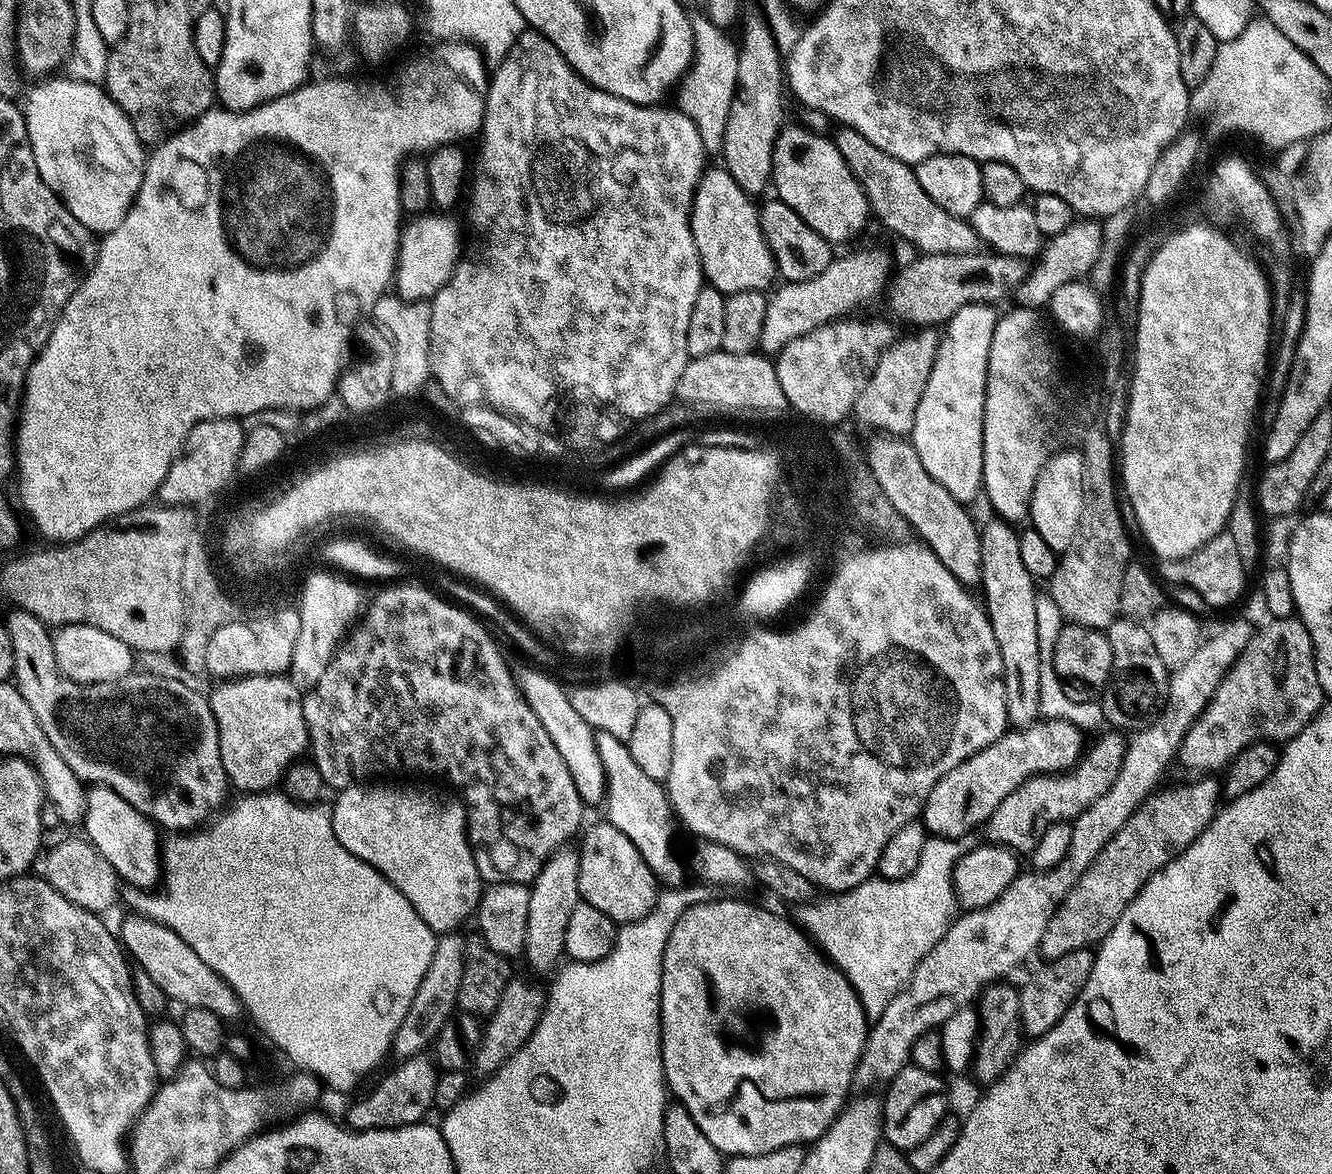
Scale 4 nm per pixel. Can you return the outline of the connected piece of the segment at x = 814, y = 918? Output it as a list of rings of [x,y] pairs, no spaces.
[[[968,832],[958,840],[931,835],[922,848],[921,861],[912,874],[902,879],[871,876],[850,891],[831,893],[814,898],[795,907],[795,921],[822,949],[843,975],[854,986],[870,1022],[882,1016],[890,1002],[908,983],[921,958],[941,941],[958,914],[956,895],[953,892],[952,870],[956,861],[982,842],[979,833]]]

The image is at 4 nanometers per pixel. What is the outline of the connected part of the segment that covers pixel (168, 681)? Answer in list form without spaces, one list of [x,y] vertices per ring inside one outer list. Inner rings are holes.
[[[18,606],[13,607],[11,611],[12,613],[8,617],[3,617],[2,622],[8,628],[10,643],[14,645],[12,675],[16,689],[20,691],[22,698],[26,698],[30,710],[34,710],[34,718],[38,718],[38,726],[42,726],[42,734],[46,734],[50,746],[54,746],[54,750],[58,750],[58,754],[62,754],[62,762],[66,762],[66,766],[70,766],[70,770],[74,770],[74,774],[78,774],[78,778],[84,781],[85,785],[114,790],[114,794],[126,798],[126,802],[130,802],[130,806],[134,806],[134,810],[138,810],[143,816],[147,816],[153,824],[161,829],[169,828],[167,831],[172,834],[191,832],[209,823],[225,807],[226,801],[229,799],[230,785],[226,770],[222,766],[218,726],[212,708],[208,704],[208,696],[205,693],[195,692],[190,685],[183,684],[182,681],[175,680],[172,676],[155,676],[152,672],[140,672],[140,670],[133,670],[126,678],[118,678],[114,682],[98,682],[97,684],[74,682],[63,676],[58,670],[54,658],[54,646],[52,645],[53,633],[50,631],[49,625],[42,623],[38,618],[34,618],[34,614],[22,610]]]

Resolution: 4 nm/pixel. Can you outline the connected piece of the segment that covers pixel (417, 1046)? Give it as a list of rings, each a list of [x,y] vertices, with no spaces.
[[[459,931],[437,935],[434,958],[430,958],[430,966],[426,966],[426,974],[422,974],[422,982],[410,1002],[410,1010],[406,1018],[402,1018],[402,1026],[398,1026],[396,1037],[392,1039],[393,1057],[407,1058],[425,1051],[440,1035],[445,1022],[457,1011],[456,999],[464,969],[465,937],[460,935]]]

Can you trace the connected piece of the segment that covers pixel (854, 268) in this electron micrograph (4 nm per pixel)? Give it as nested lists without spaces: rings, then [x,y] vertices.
[[[866,248],[862,252],[848,252],[845,256],[837,255],[830,262],[830,266],[826,266],[826,270],[822,270],[822,274],[818,274],[814,278],[781,283],[775,289],[776,297],[773,295],[766,306],[766,322],[762,322],[759,351],[764,354],[781,352],[790,342],[794,342],[794,338],[802,338],[813,332],[818,326],[847,317],[849,314],[855,313],[852,312],[855,308],[860,308],[863,304],[878,299],[879,296],[881,299],[885,295],[893,275],[893,257],[887,251],[884,253],[880,248]]]

